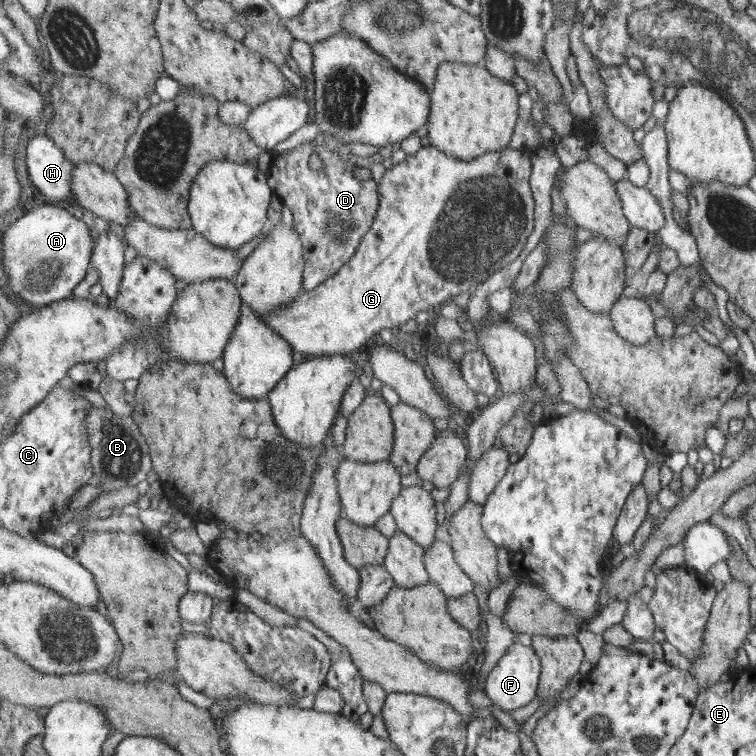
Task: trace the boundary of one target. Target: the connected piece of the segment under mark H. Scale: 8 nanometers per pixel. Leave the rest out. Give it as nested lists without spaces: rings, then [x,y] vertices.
[[[43,131],[28,141],[26,164],[32,184],[50,203],[69,200],[77,164]]]

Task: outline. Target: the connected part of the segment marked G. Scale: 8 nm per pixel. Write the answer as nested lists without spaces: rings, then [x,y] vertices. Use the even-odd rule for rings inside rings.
[[[432,146],[421,148],[415,154],[407,156],[407,158],[398,164],[395,164],[385,171],[381,184],[379,185],[379,194],[382,202],[379,212],[371,231],[363,236],[363,243],[359,247],[359,251],[351,259],[351,262],[341,267],[341,270],[331,279],[327,279],[325,283],[311,291],[305,291],[299,299],[289,306],[285,306],[283,310],[277,310],[273,314],[263,314],[263,319],[269,327],[275,329],[279,335],[291,343],[294,352],[301,358],[313,358],[315,356],[331,356],[335,354],[349,354],[353,350],[361,348],[365,342],[381,332],[383,328],[392,329],[393,326],[401,326],[407,321],[413,321],[415,316],[421,311],[431,313],[432,308],[449,301],[459,294],[467,292],[470,288],[475,290],[480,283],[484,283],[492,273],[501,270],[513,263],[523,251],[527,244],[529,236],[533,235],[535,230],[535,206],[536,202],[531,188],[531,176],[533,161],[531,158],[532,150],[527,148],[521,150],[505,149],[500,152],[489,152],[479,159],[471,161],[458,160],[457,158],[448,156],[446,153],[440,152]]]

